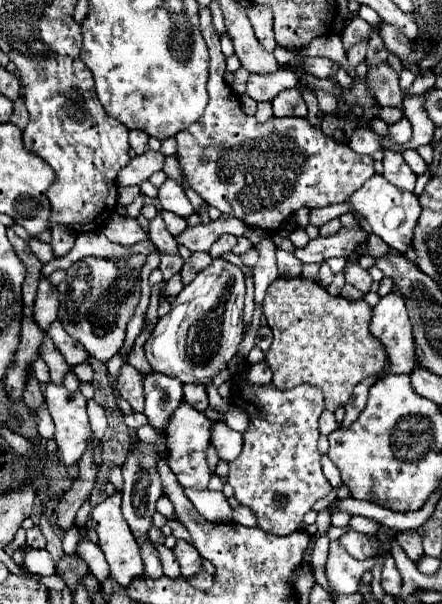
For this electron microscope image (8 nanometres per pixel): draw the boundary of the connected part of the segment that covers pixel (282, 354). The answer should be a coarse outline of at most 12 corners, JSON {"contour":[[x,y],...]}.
{"contour":[[277,277],[263,315],[277,389],[335,411],[389,373],[365,299]]}

